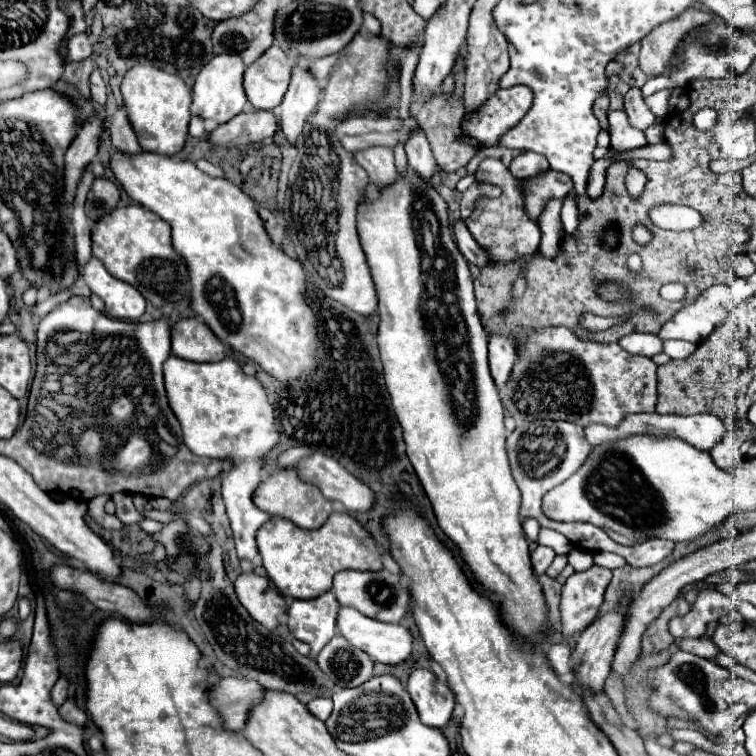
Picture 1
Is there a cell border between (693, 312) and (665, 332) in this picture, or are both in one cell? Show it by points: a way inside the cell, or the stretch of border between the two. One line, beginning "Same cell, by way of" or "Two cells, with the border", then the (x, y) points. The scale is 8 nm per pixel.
Same cell, by way of (673, 330)

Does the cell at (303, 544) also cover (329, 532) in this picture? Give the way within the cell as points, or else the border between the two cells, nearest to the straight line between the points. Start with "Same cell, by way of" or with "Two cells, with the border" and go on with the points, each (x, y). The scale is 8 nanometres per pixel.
Same cell, by way of (311, 544)

